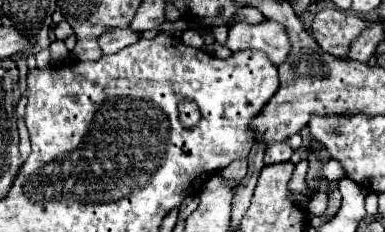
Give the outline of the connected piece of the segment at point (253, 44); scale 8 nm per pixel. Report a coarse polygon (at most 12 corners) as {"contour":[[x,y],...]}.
{"contour":[[235,22],[229,28],[231,52],[259,50],[275,66],[287,54],[285,26]]}

